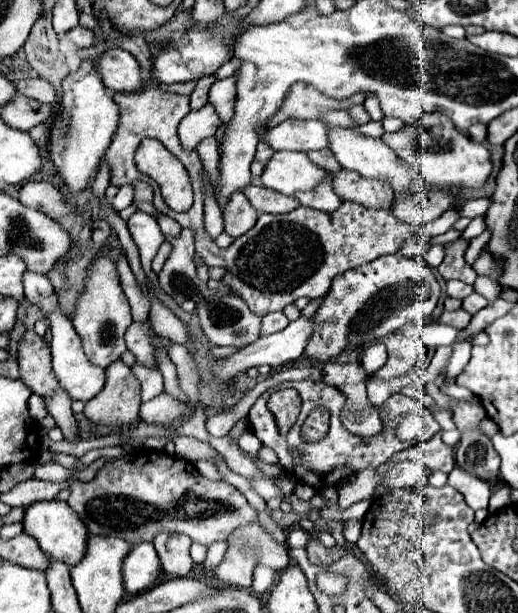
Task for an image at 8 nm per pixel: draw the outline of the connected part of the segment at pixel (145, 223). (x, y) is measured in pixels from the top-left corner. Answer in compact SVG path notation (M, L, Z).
M136 211L130 219L128 219L128 229L130 229L130 235L134 239L134 243L138 245L140 249L140 259L142 259L142 267L146 276L153 283L157 283L157 275L151 269L151 262L158 251L158 247L166 241L166 237L162 235L160 227L158 227L158 221L148 215L148 213L142 213L142 211Z

